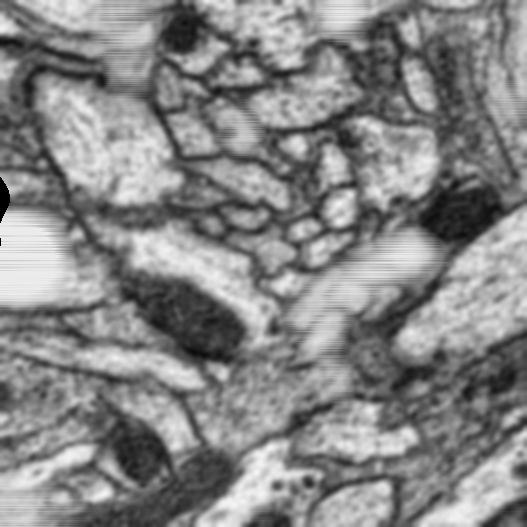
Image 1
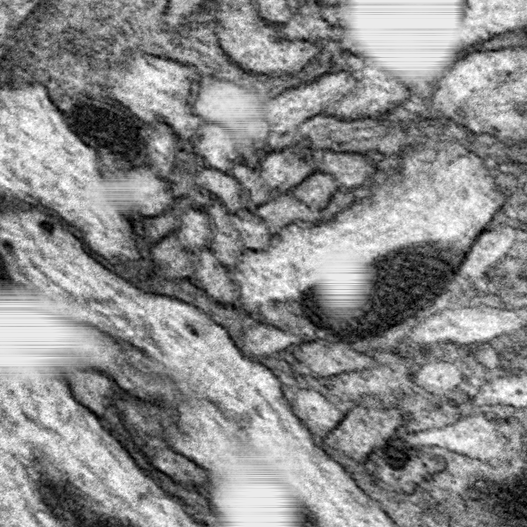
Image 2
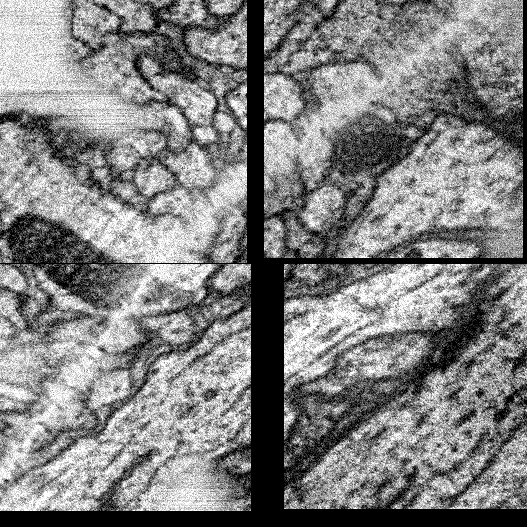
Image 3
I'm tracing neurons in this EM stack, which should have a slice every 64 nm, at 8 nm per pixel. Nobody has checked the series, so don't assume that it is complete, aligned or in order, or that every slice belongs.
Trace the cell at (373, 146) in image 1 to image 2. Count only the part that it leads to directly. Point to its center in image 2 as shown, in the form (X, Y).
(155, 89)

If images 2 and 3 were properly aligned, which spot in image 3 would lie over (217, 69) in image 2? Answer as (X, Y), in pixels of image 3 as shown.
(277, 66)

